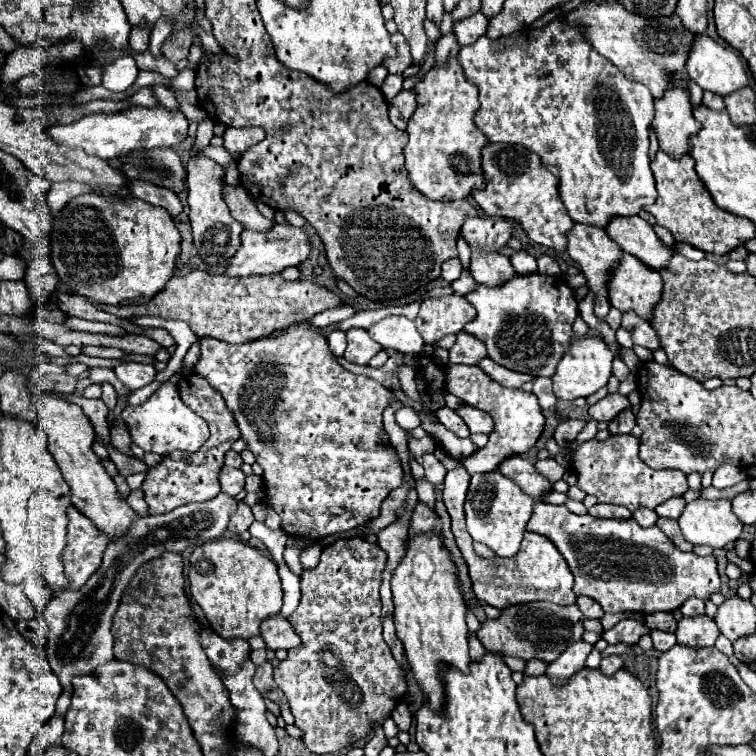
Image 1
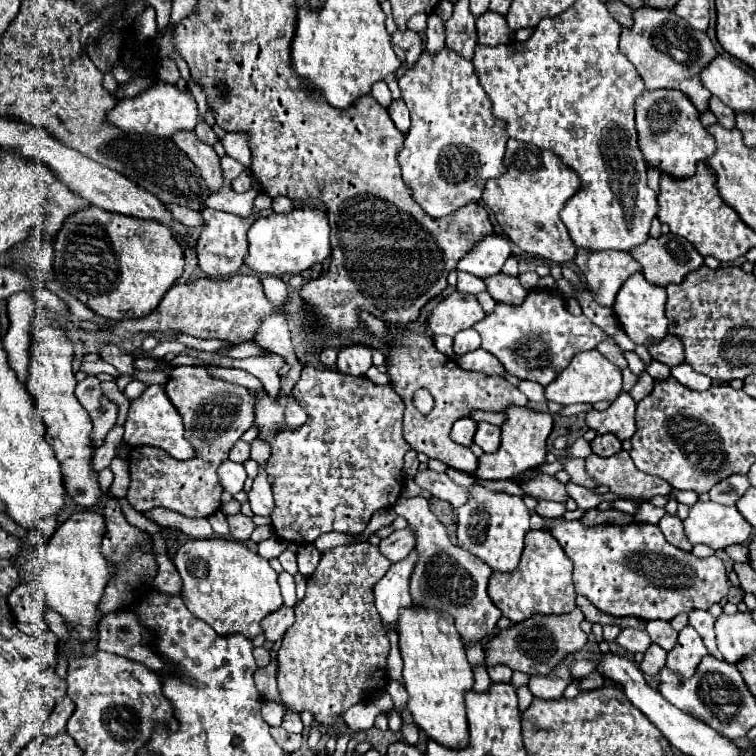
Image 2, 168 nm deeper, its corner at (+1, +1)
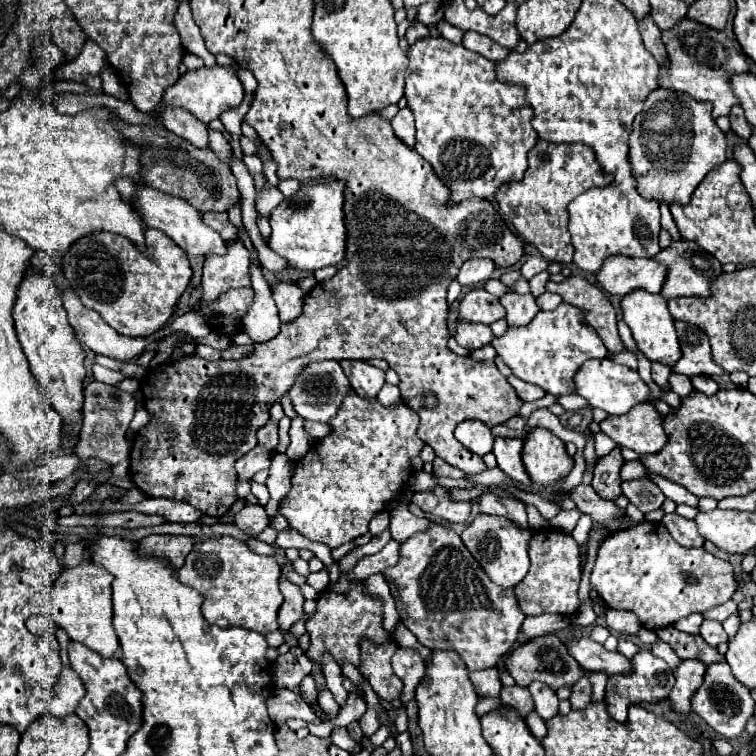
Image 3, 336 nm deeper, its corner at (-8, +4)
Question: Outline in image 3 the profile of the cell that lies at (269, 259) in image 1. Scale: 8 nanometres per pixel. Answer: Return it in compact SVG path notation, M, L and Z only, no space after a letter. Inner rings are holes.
M342 182L300 186L300 190L292 198L286 198L270 214L270 226L272 226L272 234L268 240L270 250L282 256L288 262L288 266L302 272L314 272L318 268L338 264L344 258L346 250L342 204L344 204Z

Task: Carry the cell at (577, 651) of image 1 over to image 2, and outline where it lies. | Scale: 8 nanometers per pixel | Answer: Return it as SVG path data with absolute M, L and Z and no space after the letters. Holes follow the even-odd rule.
M569 655L559 667L555 667L555 671L551 671L549 675L533 675L527 683L529 691L533 693L533 697L537 699L559 699L565 691L565 687L571 683L569 679L569 667L575 659Z

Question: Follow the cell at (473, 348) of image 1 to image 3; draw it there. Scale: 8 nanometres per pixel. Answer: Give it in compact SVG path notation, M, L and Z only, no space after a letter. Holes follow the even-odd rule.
M458 324L458 332L454 338L460 346L464 346L466 350L472 352L476 348L490 344L490 340L494 336L492 336L490 326L486 326L486 324Z

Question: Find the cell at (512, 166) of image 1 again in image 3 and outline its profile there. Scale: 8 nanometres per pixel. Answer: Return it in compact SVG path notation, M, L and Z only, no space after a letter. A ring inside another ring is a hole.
M538 140L528 152L528 170L524 172L524 178L520 182L502 184L496 192L496 202L526 244L538 248L550 262L568 264L572 262L574 248L568 234L566 206L592 186L608 186L610 182L612 176L602 172L592 148L586 144L552 144Z

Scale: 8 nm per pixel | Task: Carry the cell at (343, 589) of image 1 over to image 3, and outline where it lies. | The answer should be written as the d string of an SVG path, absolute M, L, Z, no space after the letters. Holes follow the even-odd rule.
M386 530L386 532L378 534L378 536L372 536L372 540L366 546L358 546L358 548L350 550L346 556L342 556L338 560L338 566L340 566L340 578L338 578L338 582L330 584L326 590L320 592L320 596L318 596L318 608L306 620L306 632L310 636L310 646L306 650L306 656L314 664L318 664L320 672L322 672L322 654L326 654L326 652L332 654L334 660L340 666L344 662L350 662L350 664L354 664L358 668L362 664L362 658L360 658L360 640L372 640L376 644L384 644L386 640L390 640L390 632L382 626L382 620L384 620L384 612L382 612L384 600L366 594L364 580L352 582L348 578L348 574L346 574L364 556L380 552L388 544L388 540L390 540L390 532Z

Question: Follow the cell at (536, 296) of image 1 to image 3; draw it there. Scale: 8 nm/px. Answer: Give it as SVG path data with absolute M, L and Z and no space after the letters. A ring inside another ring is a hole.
M562 302L556 310L544 312L540 310L528 326L508 328L504 336L492 338L490 342L504 364L512 370L514 376L538 384L548 394L572 394L574 384L572 376L580 368L580 364L588 358L604 358L608 356L606 346L602 344L596 330L586 322L586 314L572 304Z

